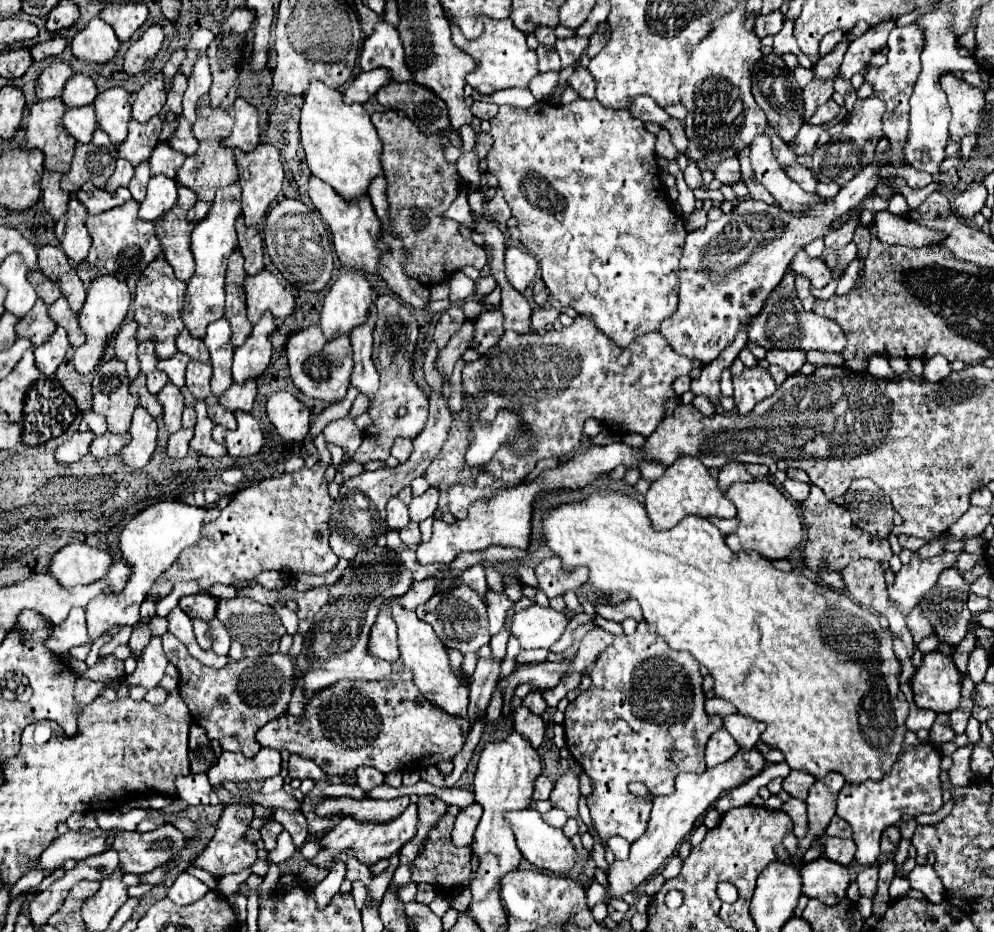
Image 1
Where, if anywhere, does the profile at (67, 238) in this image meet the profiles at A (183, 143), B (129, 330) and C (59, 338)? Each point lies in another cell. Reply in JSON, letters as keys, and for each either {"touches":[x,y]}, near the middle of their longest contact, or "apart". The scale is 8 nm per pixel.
{"A":"apart","B":"apart","C":"apart"}

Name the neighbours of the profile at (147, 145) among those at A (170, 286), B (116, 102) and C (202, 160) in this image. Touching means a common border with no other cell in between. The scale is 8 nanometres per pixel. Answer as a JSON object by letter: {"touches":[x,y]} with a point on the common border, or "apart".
{"A":"apart","B":{"touches":[126,134]},"C":"apart"}

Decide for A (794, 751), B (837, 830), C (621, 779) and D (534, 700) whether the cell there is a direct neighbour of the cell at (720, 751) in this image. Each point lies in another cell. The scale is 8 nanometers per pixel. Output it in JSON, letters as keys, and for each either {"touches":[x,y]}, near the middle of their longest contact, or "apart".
{"A":"apart","B":"apart","C":{"touches":[706,745]},"D":"apart"}

